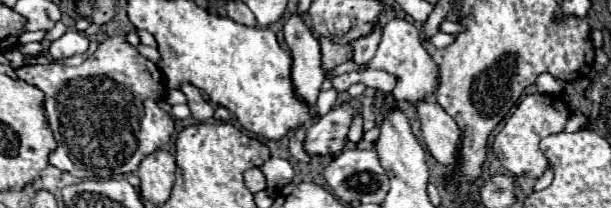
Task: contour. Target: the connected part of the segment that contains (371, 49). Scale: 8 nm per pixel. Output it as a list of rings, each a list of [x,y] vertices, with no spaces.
[[[380,25],[374,27],[374,31],[370,35],[362,37],[362,39],[356,39],[352,43],[352,49],[358,51],[358,57],[354,57],[354,61],[358,65],[366,65],[374,57],[376,49],[378,49],[378,43],[380,43]]]

